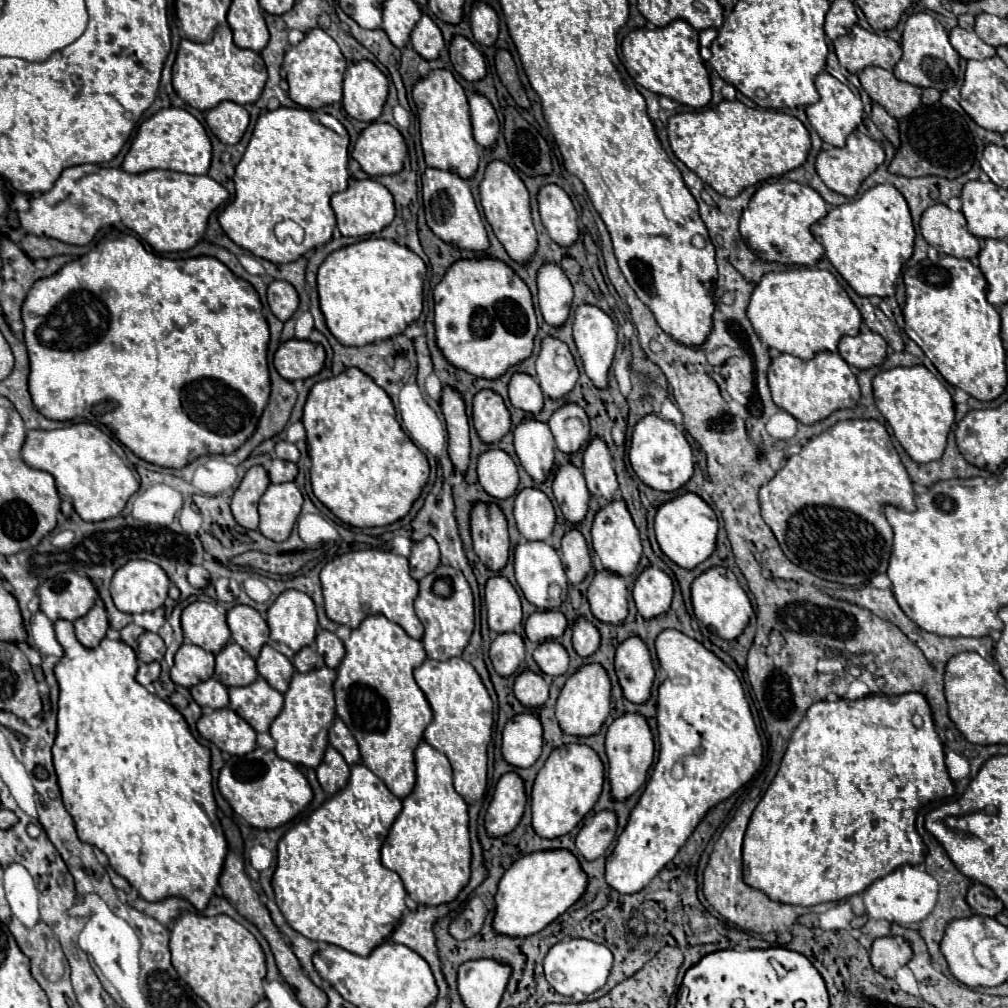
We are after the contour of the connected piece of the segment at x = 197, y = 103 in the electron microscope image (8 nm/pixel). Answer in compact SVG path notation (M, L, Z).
M227 24L217 28L211 42L181 40L173 64L173 88L177 96L197 110L211 110L225 100L235 104L253 104L261 96L265 80L267 70L261 54L237 48Z

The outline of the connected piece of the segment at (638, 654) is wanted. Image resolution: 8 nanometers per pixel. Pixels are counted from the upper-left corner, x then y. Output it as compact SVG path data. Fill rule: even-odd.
M627 638L615 654L615 674L623 696L633 704L643 704L651 696L655 670L651 654L641 638Z

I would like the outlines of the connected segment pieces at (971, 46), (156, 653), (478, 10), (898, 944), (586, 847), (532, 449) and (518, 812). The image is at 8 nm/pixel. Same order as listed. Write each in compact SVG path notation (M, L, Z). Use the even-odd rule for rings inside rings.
M959 26L949 32L949 42L959 52L959 56L965 60L985 60L985 58L995 56L993 46L985 44L975 32L963 30Z
M143 632L139 636L139 650L137 650L137 658L141 662L161 662L165 656L165 642L161 640L159 634L153 632Z
M477 2L471 12L471 30L481 46L493 46L499 34L499 18L493 8L483 2Z
M887 936L877 938L871 946L871 964L877 972L881 972L887 978L893 978L897 968L905 966L911 958L911 946L907 940L899 936Z
M609 810L597 812L593 816L593 820L587 822L579 830L579 834L575 838L575 846L583 854L585 860L597 860L599 856L603 856L607 852L615 832L617 832L615 814Z
M531 418L515 428L515 452L525 472L537 482L545 482L553 470L555 440L547 424Z
M503 774L495 786L493 798L485 814L485 830L491 838L501 838L515 830L525 810L525 786L523 780L515 774Z

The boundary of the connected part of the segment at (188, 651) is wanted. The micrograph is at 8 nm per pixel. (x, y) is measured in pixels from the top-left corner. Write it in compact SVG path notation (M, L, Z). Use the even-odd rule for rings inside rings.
M185 642L177 654L175 654L175 666L171 670L171 680L179 686L191 688L197 682L209 680L213 676L215 656L211 652L205 652L203 648Z

